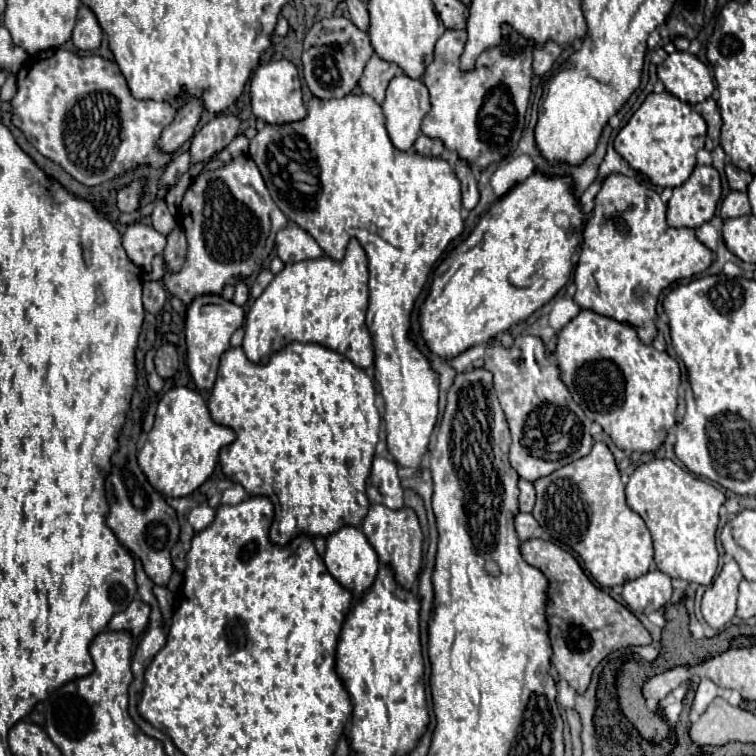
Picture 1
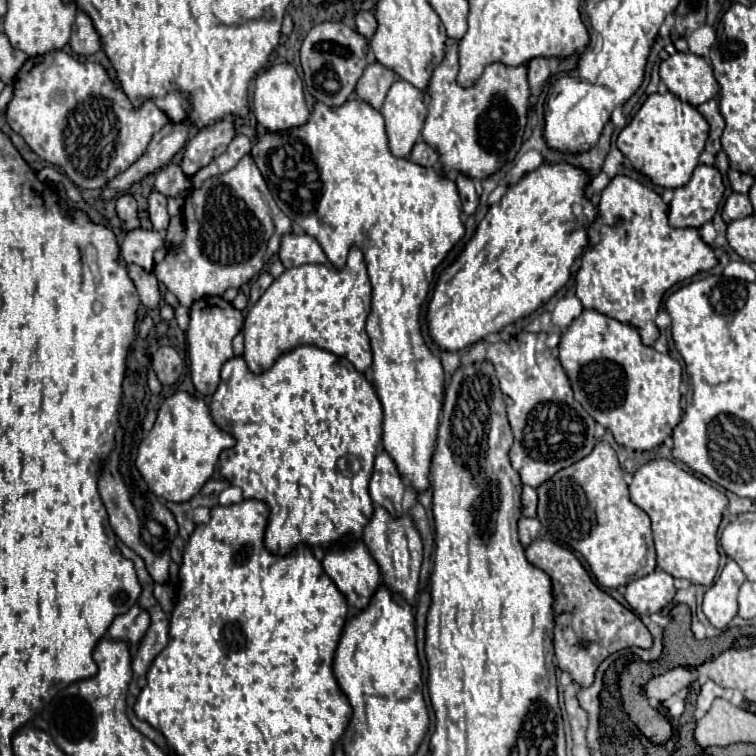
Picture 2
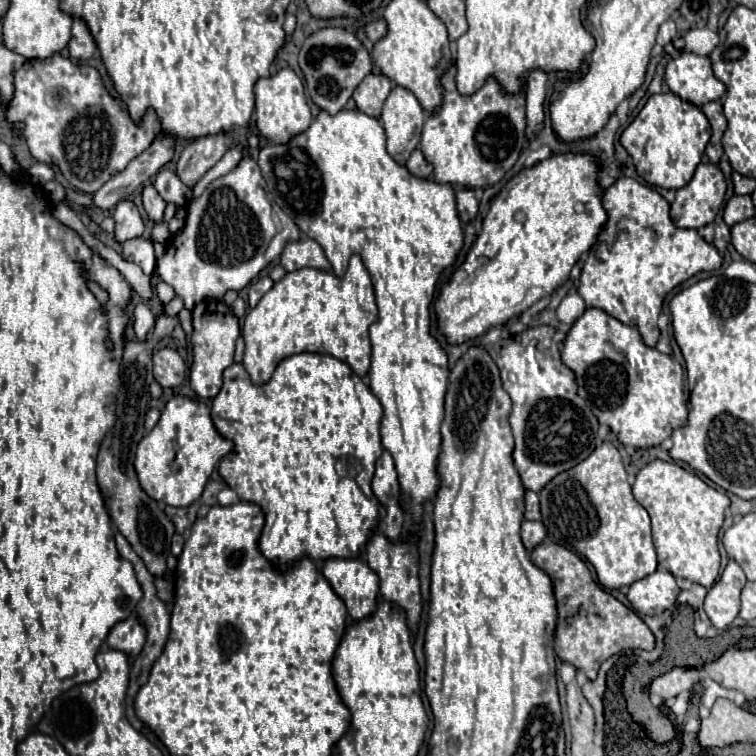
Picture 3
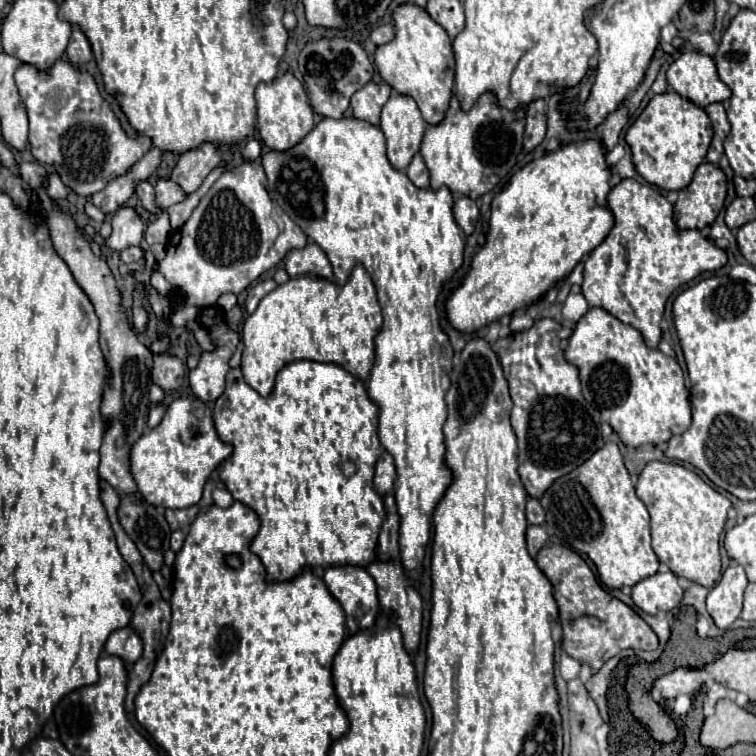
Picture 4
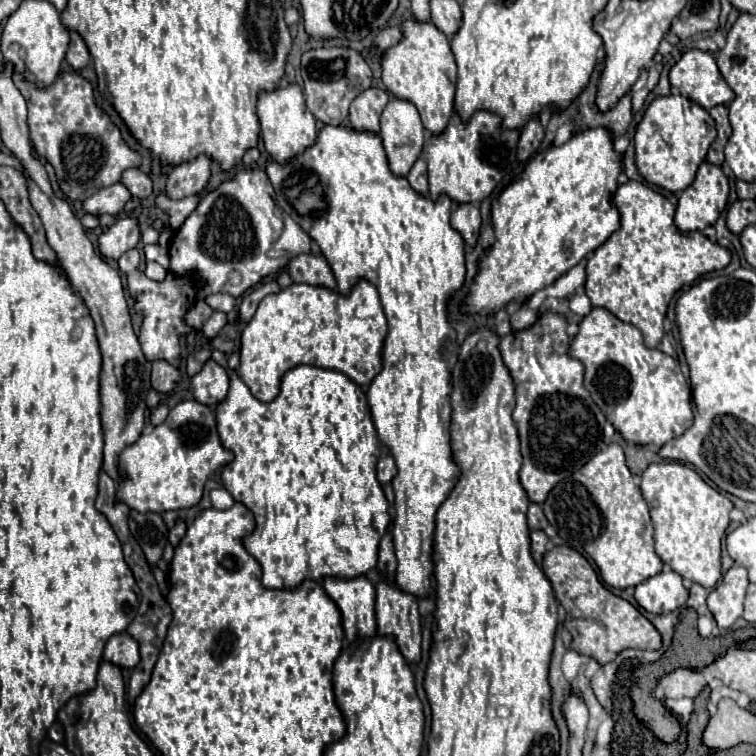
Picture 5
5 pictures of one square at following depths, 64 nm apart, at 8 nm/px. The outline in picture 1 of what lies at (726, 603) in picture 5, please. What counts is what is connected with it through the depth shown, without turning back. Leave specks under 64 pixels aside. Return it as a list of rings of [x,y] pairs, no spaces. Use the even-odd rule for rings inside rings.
[[[726,560],[712,586],[706,588],[702,598],[702,616],[712,628],[722,630],[734,618],[738,586],[742,578],[744,576],[738,564],[734,560]]]

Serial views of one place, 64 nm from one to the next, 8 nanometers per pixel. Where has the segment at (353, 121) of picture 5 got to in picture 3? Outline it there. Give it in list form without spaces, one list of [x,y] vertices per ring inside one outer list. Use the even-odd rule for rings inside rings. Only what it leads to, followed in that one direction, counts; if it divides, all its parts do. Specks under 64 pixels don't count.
[[[370,74],[354,90],[352,98],[356,102],[356,108],[360,108],[360,112],[364,112],[372,118],[380,118],[380,110],[392,88],[394,88],[394,84],[386,76]]]

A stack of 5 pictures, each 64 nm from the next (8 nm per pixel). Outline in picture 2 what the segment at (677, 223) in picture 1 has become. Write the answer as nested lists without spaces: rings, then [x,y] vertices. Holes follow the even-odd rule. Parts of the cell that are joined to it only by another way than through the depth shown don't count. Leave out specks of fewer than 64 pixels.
[[[698,164],[690,182],[674,190],[670,202],[670,226],[700,228],[710,222],[724,196],[724,180],[716,166]]]

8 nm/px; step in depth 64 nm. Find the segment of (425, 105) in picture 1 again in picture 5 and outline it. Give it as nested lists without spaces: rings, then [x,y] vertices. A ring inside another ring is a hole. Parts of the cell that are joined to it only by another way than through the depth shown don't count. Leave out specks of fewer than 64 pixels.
[[[390,98],[380,116],[380,126],[390,170],[396,176],[406,176],[412,164],[420,158],[424,146],[424,126],[416,106],[406,100]]]

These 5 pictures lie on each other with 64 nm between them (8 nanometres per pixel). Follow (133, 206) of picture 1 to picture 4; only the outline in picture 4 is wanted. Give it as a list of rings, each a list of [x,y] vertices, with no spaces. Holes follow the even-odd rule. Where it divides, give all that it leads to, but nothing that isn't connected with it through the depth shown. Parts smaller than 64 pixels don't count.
[[[124,206],[112,218],[112,234],[106,238],[106,246],[114,252],[122,252],[124,248],[136,246],[142,242],[144,224],[136,210]]]

